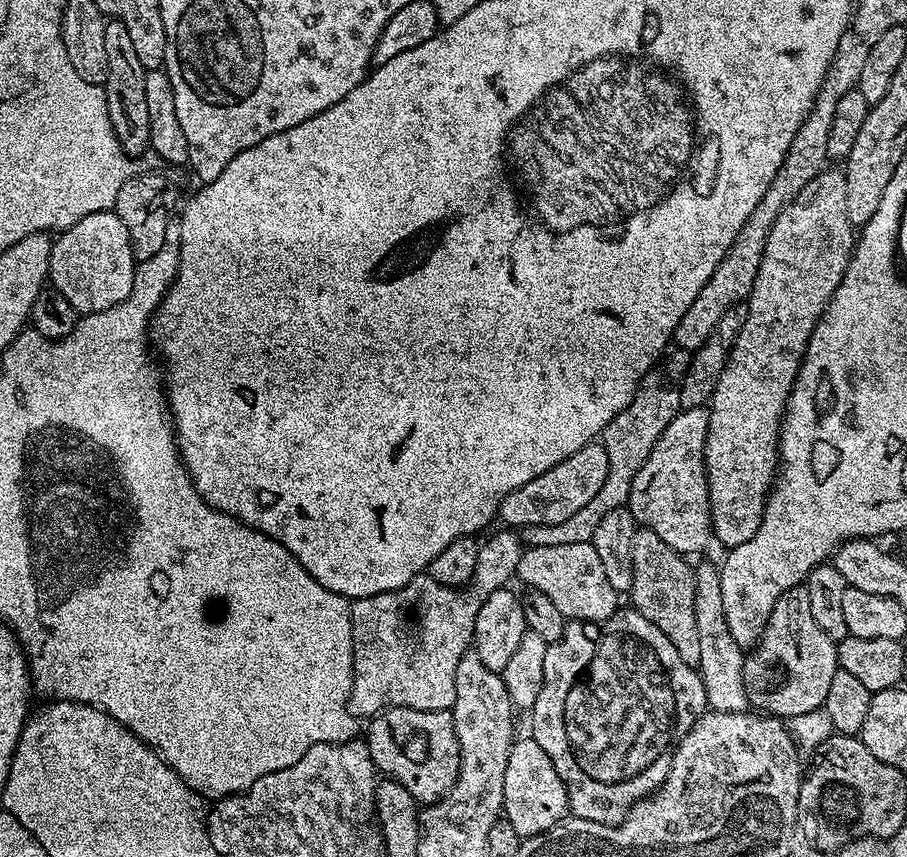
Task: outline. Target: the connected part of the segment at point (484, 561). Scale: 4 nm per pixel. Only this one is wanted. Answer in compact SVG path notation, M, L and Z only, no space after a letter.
M504 530L508 532L496 532L488 541L483 541L478 550L478 566L474 566L474 574L472 580L463 588L451 588L442 582L438 582L433 576L421 574L415 576L410 582L406 582L406 586L402 586L398 590L390 590L382 594L374 594L368 596L368 624L364 624L364 632L368 632L368 640L364 640L364 644L360 644L360 640L352 640L354 646L354 674L352 675L352 693L348 699L348 712L351 716L357 718L371 718L380 715L381 712L389 708L413 708L414 710L422 710L429 712L430 710L451 710L454 706L454 674L458 674L458 662L462 662L462 654L466 654L470 650L472 644L472 635L474 634L474 622L478 618L478 610L482 606L482 602L486 602L486 598L490 598L490 594L494 594L494 590L499 588L508 588L511 580L514 580L516 571L518 570L518 562L522 558L525 545L522 543L519 535L512 530Z

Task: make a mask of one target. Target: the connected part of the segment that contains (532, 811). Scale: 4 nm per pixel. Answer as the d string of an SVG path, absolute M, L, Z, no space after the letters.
M517 739L506 762L503 819L508 820L514 830L518 830L520 837L527 838L550 830L568 815L566 786L562 778L558 778L558 770L554 770L554 762L550 762L546 750L542 750L542 746L538 746L534 739Z

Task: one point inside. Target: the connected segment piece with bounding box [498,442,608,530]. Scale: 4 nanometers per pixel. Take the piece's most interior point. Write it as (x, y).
(552, 497)

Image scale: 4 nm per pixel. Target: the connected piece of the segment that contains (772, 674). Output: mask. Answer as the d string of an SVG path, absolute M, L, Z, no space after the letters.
M807 587L791 588L774 602L759 642L745 655L744 685L753 709L777 718L819 712L838 670L837 641L831 640L810 614Z

